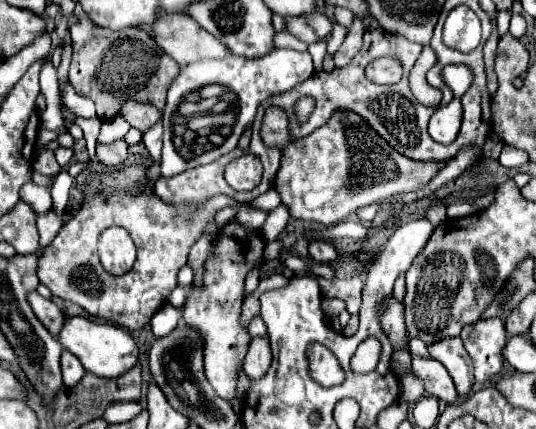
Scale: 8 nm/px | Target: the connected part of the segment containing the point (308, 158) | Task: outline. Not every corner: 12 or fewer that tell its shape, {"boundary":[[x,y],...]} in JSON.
{"boundary":[[355,111],[287,143],[275,189],[291,217],[337,225],[445,165],[399,155]]}

